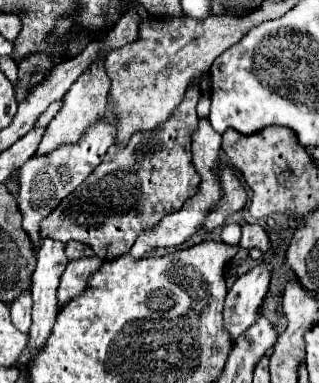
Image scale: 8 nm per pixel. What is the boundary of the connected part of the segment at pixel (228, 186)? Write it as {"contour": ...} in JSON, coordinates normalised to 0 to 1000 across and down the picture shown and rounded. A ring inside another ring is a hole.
{"contour":[[[690,420],[690,493],[696,520],[671,546],[652,551],[652,567],[633,582],[639,603],[671,603],[677,593],[696,593],[721,561],[734,561],[771,535],[771,499],[759,478],[702,420]]]}

